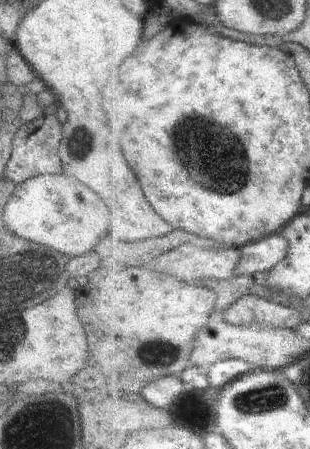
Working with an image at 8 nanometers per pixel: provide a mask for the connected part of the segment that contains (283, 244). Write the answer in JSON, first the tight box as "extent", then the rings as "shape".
{"extent":[238,232,290,274],"shape":[[[282,232],[274,233],[244,248],[244,258],[238,266],[238,274],[270,272],[289,253],[290,240]]]}

